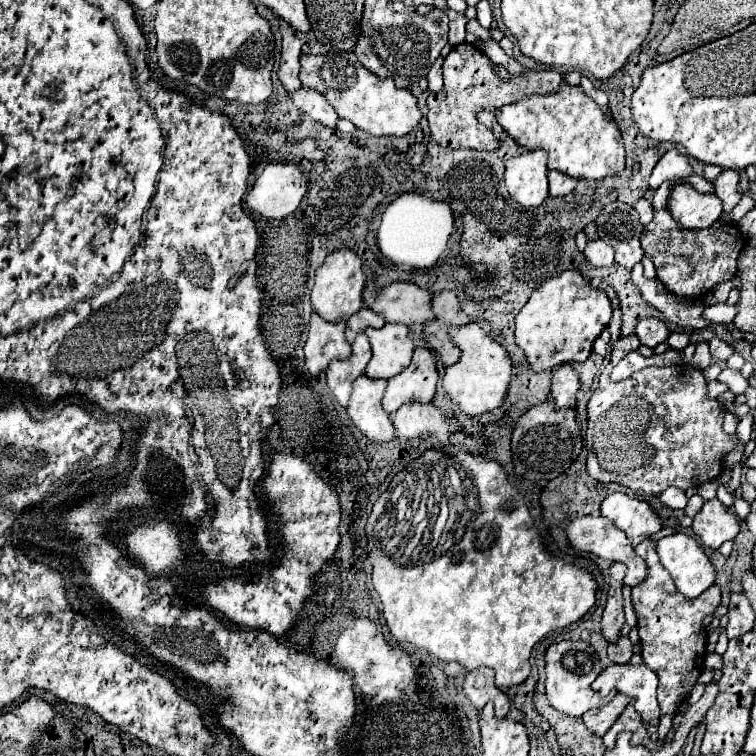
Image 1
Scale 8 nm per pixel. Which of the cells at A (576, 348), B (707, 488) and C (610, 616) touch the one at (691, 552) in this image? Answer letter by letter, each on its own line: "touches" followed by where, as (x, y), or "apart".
A: apart
B: apart
C: apart

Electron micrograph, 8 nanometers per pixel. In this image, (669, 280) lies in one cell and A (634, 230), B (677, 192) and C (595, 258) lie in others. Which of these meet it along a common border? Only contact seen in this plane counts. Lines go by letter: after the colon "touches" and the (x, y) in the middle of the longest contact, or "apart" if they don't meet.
A: touches (640, 241)
B: touches (683, 227)
C: apart

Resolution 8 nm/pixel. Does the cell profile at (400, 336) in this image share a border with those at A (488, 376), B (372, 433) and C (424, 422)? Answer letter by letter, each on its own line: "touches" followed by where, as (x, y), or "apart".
A: apart
B: touches (374, 379)
C: apart

